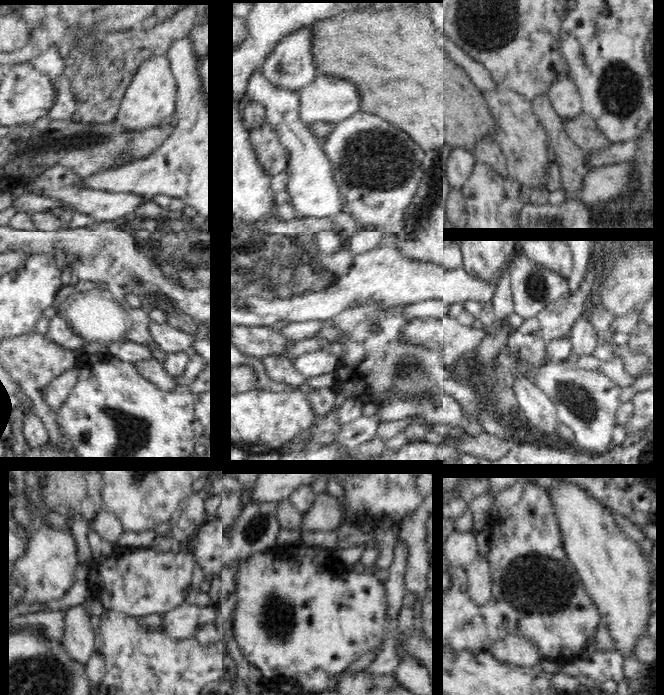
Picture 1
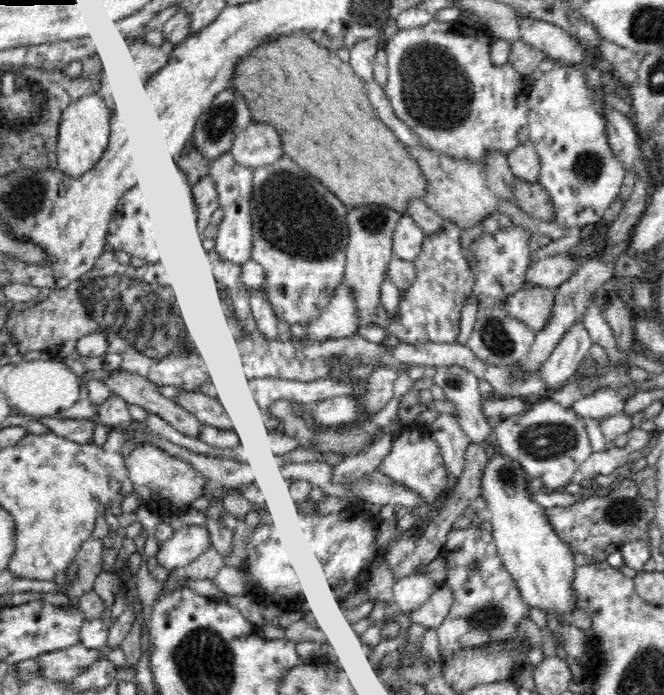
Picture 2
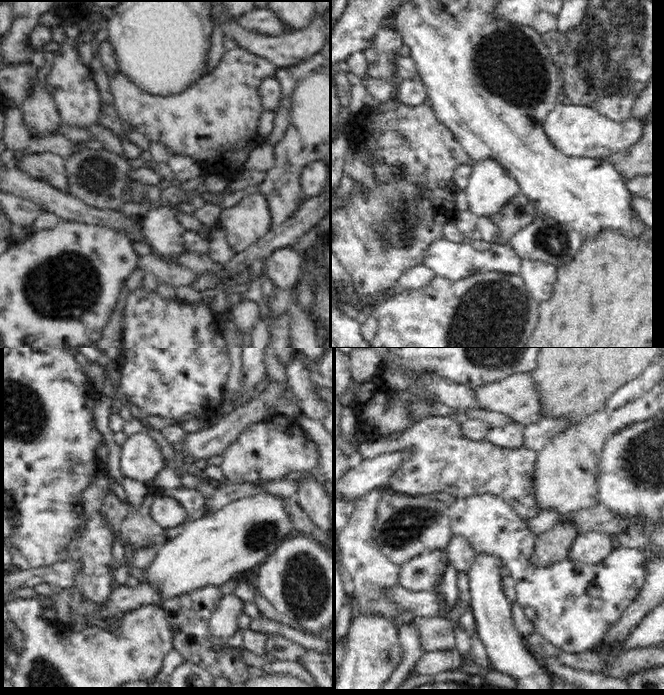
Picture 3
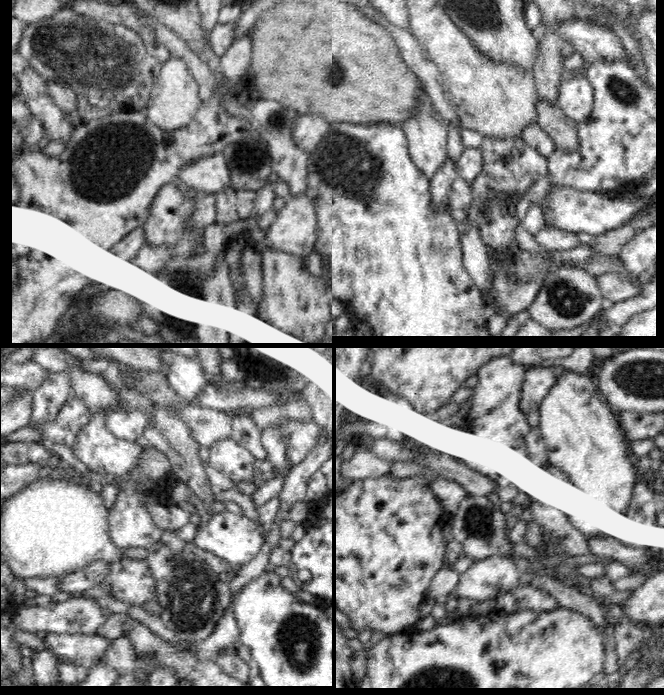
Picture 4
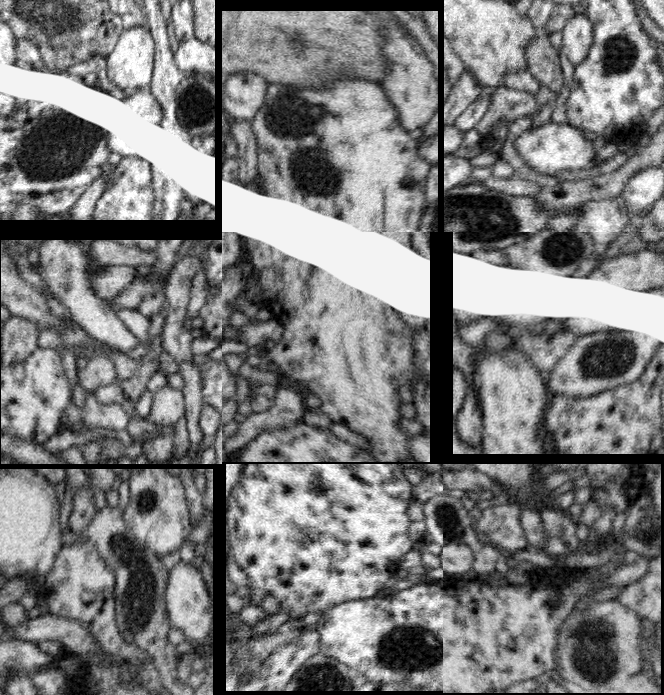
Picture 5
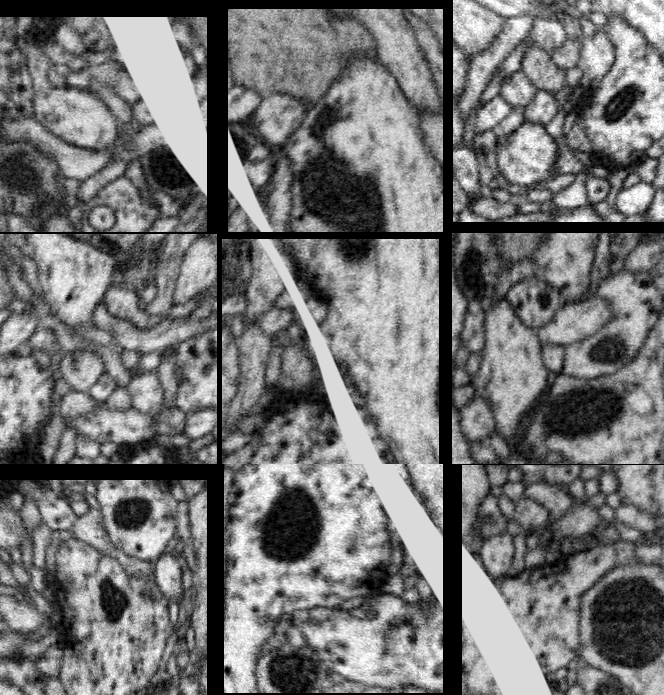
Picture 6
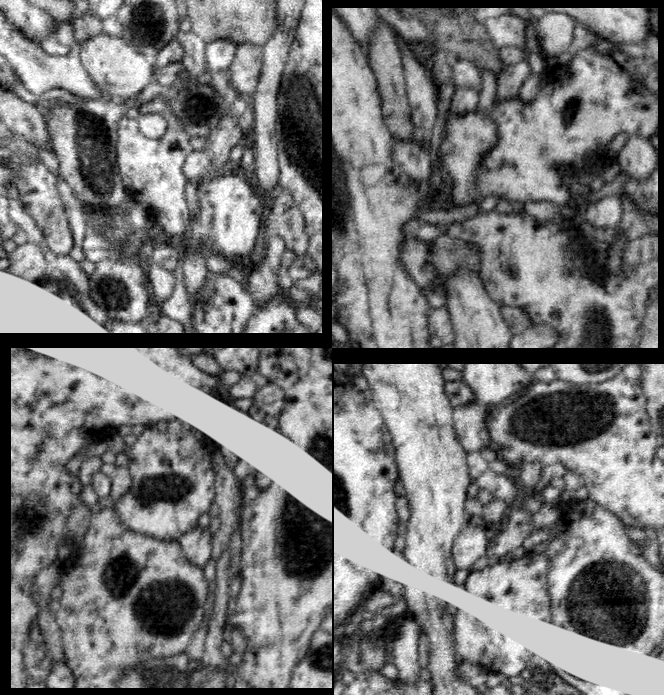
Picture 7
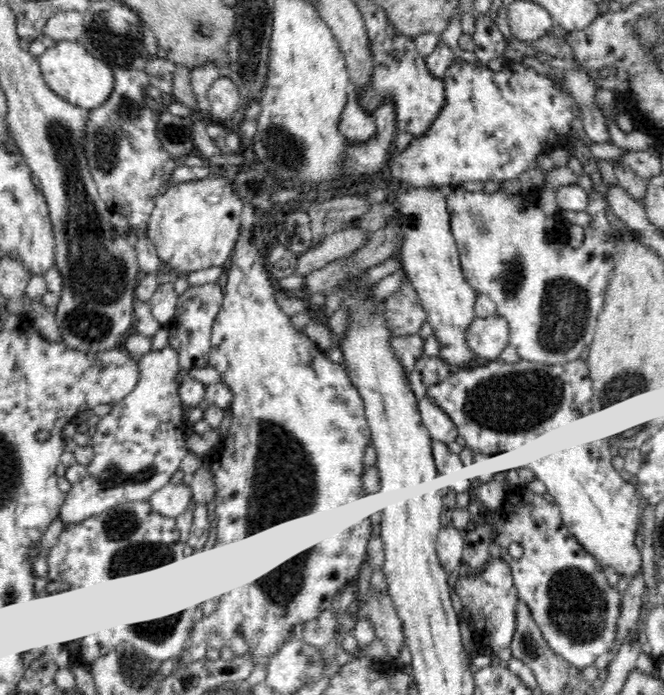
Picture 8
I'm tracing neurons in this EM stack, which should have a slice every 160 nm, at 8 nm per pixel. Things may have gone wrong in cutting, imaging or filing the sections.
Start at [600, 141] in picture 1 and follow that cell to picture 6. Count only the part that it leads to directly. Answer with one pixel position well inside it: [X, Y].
[538, 66]

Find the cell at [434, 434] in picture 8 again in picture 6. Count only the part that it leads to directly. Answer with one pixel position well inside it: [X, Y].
[478, 422]

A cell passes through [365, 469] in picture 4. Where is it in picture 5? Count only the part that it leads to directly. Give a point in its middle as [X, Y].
[287, 411]

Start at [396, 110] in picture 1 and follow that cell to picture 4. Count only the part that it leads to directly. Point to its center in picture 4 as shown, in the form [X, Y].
[360, 80]

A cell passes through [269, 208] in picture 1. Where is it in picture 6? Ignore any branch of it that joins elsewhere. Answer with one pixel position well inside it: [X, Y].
[76, 163]

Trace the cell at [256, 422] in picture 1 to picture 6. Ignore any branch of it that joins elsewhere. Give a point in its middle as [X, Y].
[146, 397]

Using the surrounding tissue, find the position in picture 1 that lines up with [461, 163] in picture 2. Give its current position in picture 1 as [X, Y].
[505, 77]

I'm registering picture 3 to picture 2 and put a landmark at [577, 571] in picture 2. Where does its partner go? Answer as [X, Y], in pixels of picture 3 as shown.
[157, 615]

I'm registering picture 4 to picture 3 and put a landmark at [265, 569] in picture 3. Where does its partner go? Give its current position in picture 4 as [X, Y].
[627, 425]

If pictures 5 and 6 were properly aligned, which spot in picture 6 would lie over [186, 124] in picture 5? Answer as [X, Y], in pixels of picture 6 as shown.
[161, 186]

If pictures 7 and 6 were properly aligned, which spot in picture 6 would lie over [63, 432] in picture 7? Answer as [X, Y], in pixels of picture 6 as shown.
[21, 454]

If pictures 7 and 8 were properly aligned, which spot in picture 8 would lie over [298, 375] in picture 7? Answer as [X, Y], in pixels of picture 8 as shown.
[252, 371]

